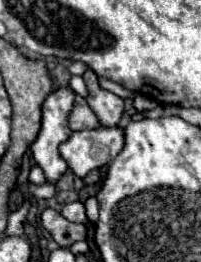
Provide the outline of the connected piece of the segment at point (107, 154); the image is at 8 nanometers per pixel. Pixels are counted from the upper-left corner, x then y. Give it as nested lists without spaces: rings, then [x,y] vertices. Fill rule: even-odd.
[[[97,127],[71,133],[71,137],[59,145],[59,153],[77,177],[85,177],[91,169],[109,165],[119,155],[123,145],[125,145],[125,133],[121,127]]]

